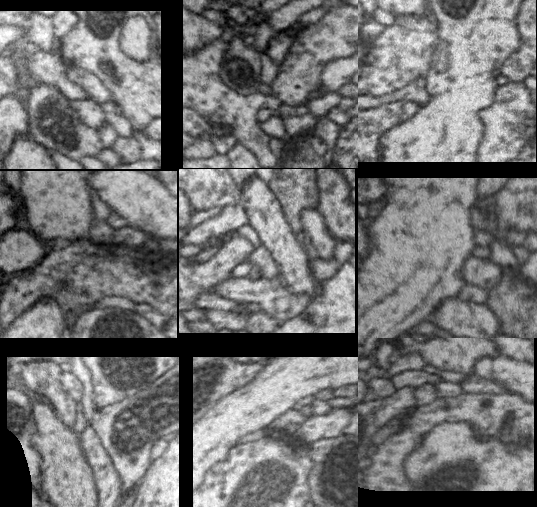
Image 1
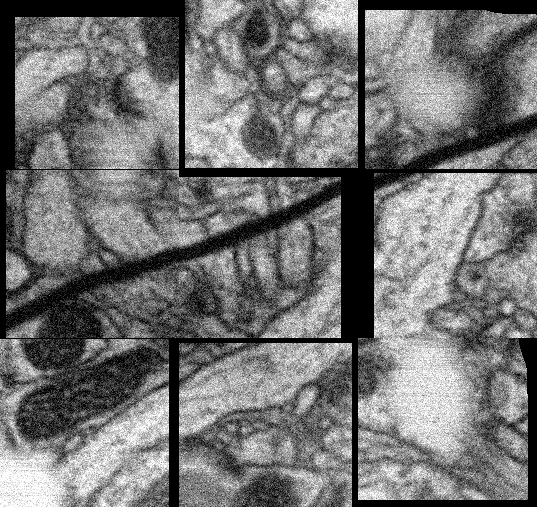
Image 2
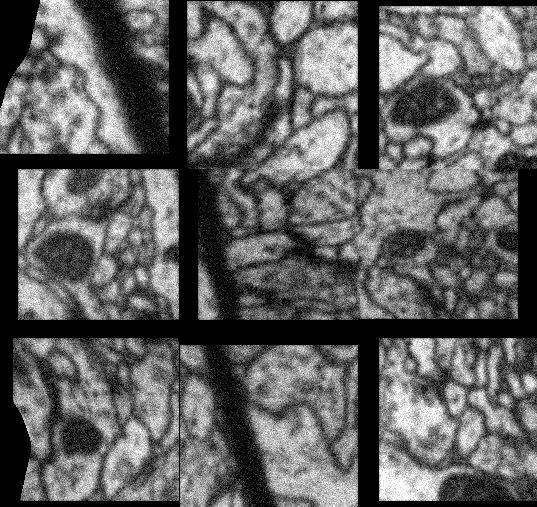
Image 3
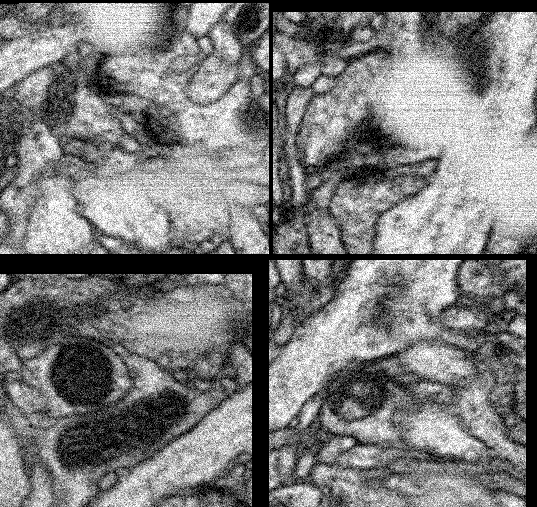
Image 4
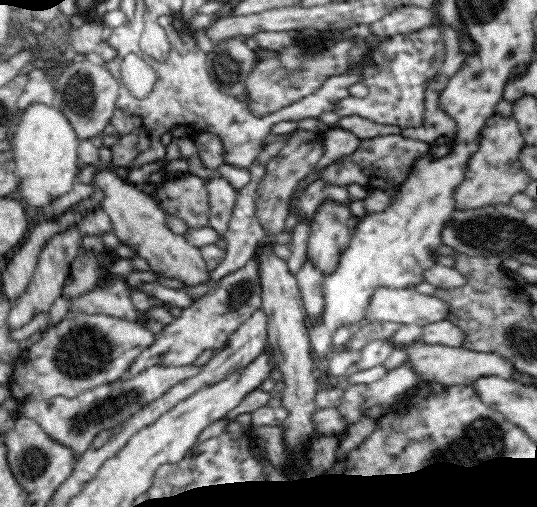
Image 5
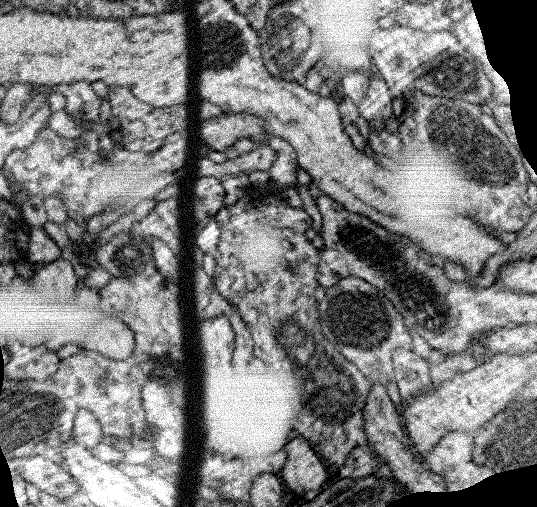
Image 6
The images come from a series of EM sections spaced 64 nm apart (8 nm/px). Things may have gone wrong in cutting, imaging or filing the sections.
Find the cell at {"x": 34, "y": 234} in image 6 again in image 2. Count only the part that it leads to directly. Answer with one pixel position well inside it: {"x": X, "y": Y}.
{"x": 297, "y": 71}

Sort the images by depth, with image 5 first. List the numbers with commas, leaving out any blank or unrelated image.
5, 3, 1, 2, 4, 6

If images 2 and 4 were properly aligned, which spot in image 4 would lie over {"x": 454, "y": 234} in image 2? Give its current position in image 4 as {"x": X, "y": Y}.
{"x": 469, "y": 239}

